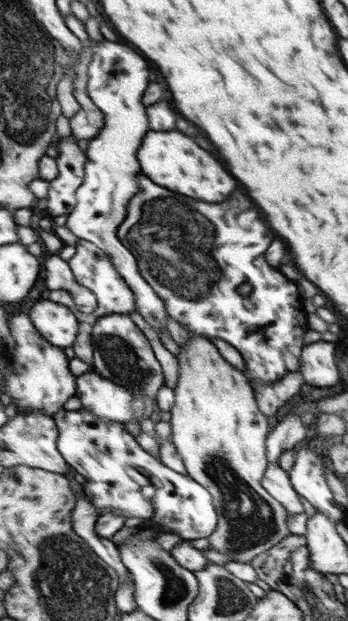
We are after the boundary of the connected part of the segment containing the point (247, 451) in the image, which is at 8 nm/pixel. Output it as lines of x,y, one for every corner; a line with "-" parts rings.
188,332
188,339
183,346
180,345
178,347
178,354
175,358
178,363
178,378
175,385
176,404
172,407
170,412
172,418
170,420
172,435
170,435
170,437
172,442
176,445
176,452
183,462
187,475
191,477
192,480
203,485
203,487
211,493
211,500
214,502
215,511
218,513
218,522
216,523
215,530
211,532
210,536
207,536
209,548
225,554
230,558
230,561
251,564
255,556
258,556
261,552
274,546
274,544
289,533
289,529
287,528
287,509
272,497
266,489
260,488
260,478
264,478
264,475
266,475
264,473
264,468
266,468
267,458
264,458
264,438
267,438
266,434
268,434
268,428
266,428
266,426
268,426
269,420
266,420
266,417
256,408
248,379
244,377
242,372
234,370
226,360
222,360
222,356
216,352
216,348
214,348
214,344
210,339
204,338
196,333

